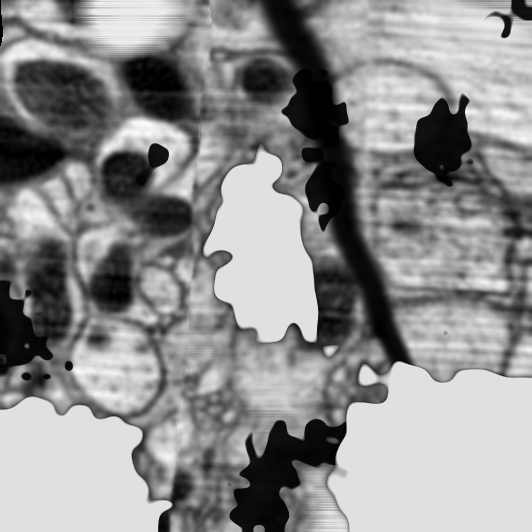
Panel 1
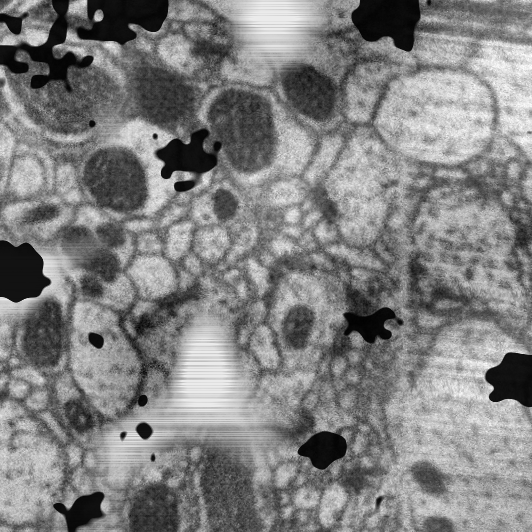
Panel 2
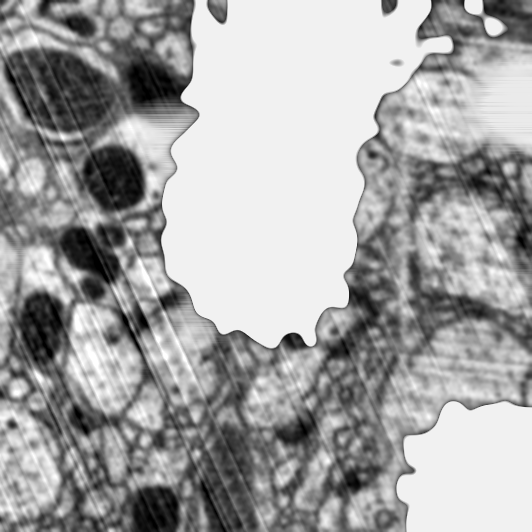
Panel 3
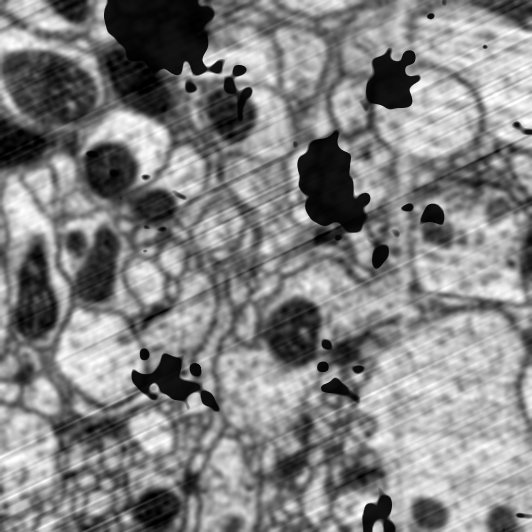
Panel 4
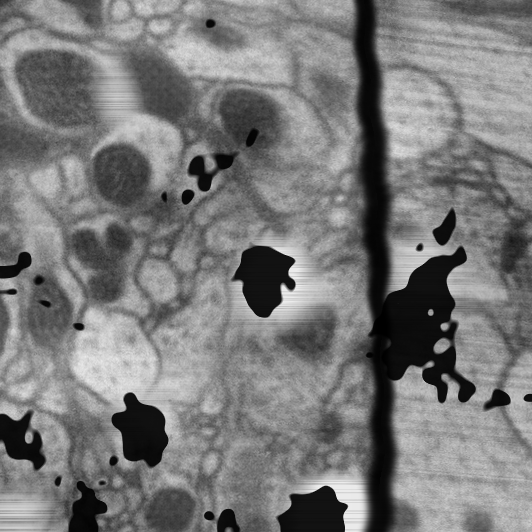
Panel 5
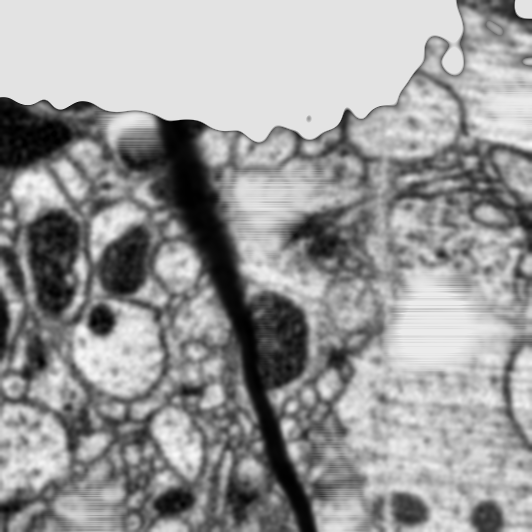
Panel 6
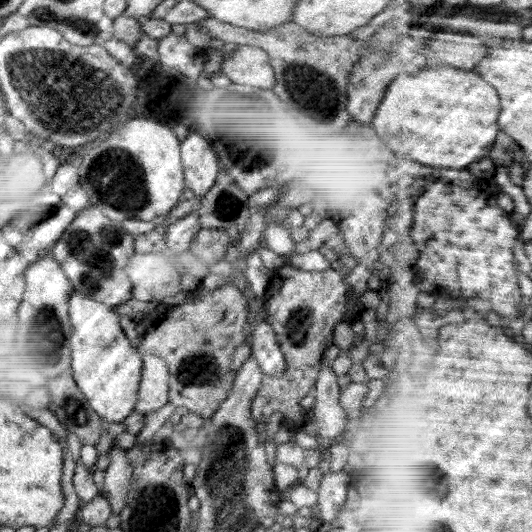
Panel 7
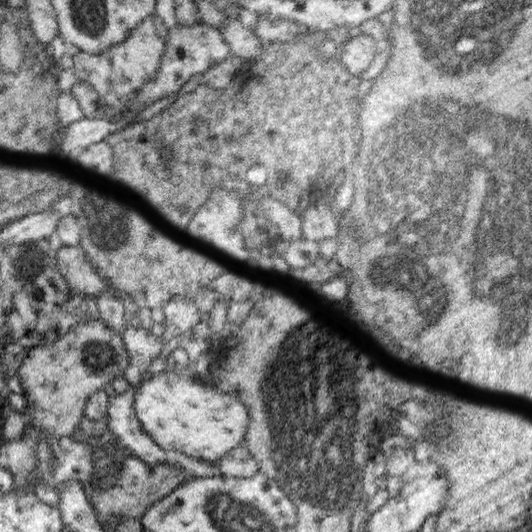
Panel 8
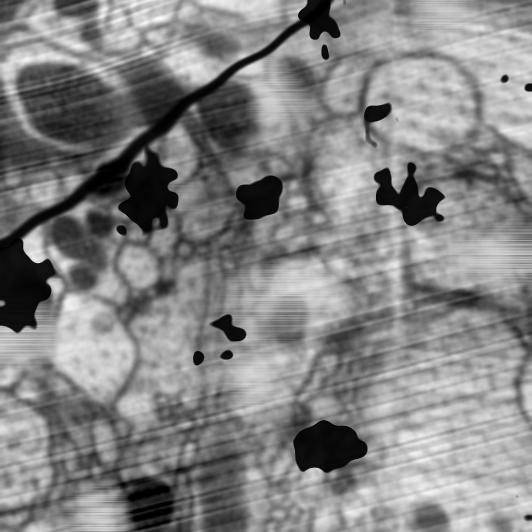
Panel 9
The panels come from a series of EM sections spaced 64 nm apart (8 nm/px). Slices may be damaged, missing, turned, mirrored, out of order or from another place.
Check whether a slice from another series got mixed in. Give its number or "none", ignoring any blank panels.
8

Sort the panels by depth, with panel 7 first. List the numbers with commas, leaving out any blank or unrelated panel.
7, 2, 3, 9, 5, 4, 1, 6

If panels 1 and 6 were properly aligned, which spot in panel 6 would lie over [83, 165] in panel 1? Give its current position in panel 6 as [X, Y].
[94, 145]

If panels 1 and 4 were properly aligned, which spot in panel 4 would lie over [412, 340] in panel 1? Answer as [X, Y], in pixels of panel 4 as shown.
[437, 347]

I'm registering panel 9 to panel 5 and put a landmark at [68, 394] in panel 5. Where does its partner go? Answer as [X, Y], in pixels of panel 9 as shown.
[45, 383]

